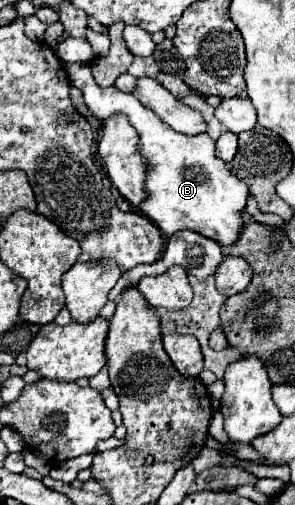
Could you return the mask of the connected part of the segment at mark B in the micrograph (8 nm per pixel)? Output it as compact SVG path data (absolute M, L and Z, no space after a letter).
M68 64L67 75L72 86L82 89L84 101L98 121L106 121L114 113L124 113L128 115L132 127L140 133L140 153L148 159L148 199L138 209L148 215L168 237L176 231L190 229L218 241L220 247L228 251L244 227L242 213L250 189L242 179L234 177L222 159L214 155L214 141L206 133L196 137L176 133L134 95L122 93L116 87L98 87L88 64Z

